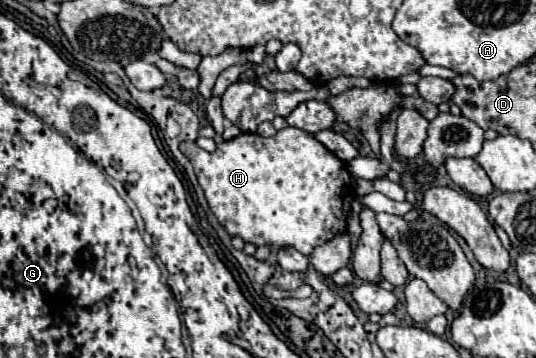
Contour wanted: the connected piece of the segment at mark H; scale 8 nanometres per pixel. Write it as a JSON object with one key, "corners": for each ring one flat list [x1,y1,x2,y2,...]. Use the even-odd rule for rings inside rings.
{"corners":[[284,127,268,139,242,133,220,143,214,153,200,149,192,141,180,143,180,149,192,161,212,213,230,235,238,235,256,247,268,243,272,253,290,245,310,255,314,247,346,229,350,203,356,197,354,177,348,173,346,163,308,131]]}

